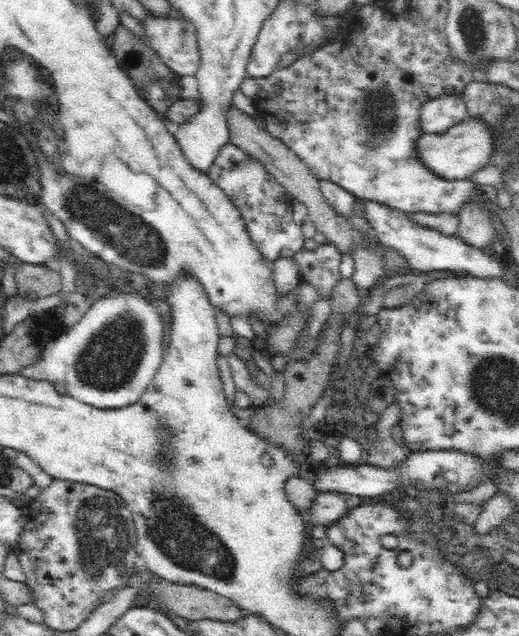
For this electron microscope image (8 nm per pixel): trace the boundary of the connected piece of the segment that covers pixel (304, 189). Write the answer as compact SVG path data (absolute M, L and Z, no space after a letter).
M232 100L227 104L223 115L227 122L229 142L242 148L246 153L249 153L249 156L258 160L265 167L265 170L272 174L289 194L292 194L295 202L301 202L306 206L309 220L313 222L318 232L322 232L326 236L329 243L333 243L339 250L347 253L351 244L361 240L362 237L377 241L371 234L362 234L359 231L352 230L347 220L335 215L335 211L331 209L323 196L322 180L315 177L308 169L305 161L301 160L287 145L273 138L265 129L259 128L252 116L233 105Z

